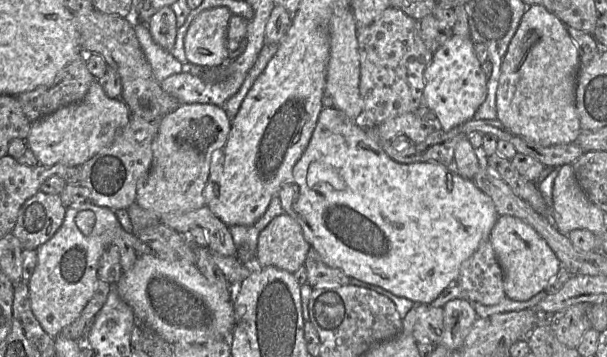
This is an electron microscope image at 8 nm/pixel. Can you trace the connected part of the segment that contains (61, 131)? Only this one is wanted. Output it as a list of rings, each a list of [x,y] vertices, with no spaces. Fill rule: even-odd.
[[[94,80],[82,100],[33,122],[25,143],[40,165],[80,166],[110,145],[116,134],[128,124],[130,117],[130,110],[124,101],[109,98],[98,81]]]

